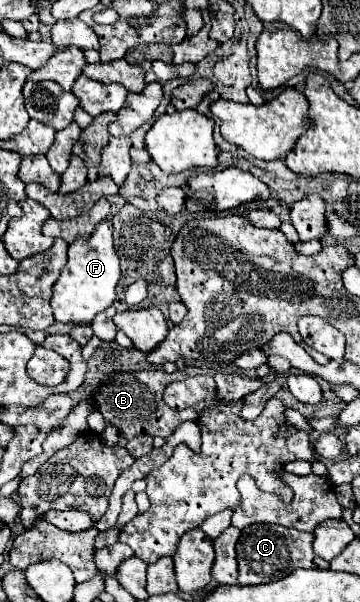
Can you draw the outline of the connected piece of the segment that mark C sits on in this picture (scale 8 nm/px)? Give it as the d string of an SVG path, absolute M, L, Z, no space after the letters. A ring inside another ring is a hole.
M255 524L241 530L237 542L237 562L239 562L239 584L253 586L275 582L285 578L295 568L313 568L313 534L299 532L295 528L285 528L279 524Z

